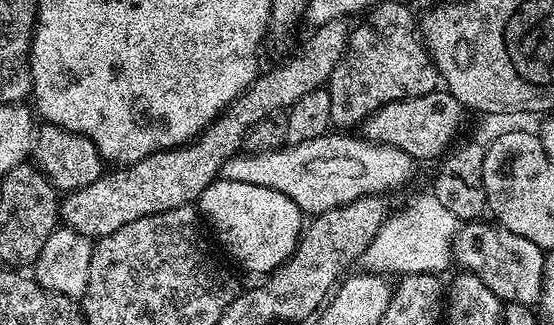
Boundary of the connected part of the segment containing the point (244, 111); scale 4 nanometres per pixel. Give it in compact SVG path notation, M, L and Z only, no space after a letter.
M348 19L332 20L312 29L309 41L294 56L289 56L278 68L262 71L228 104L205 131L193 137L179 148L164 148L134 164L114 167L101 173L91 186L83 186L74 192L64 193L59 204L59 220L62 225L90 238L115 234L127 222L147 218L151 214L163 214L163 210L175 210L198 203L213 181L218 179L223 162L238 155L243 148L243 138L253 126L273 112L284 112L305 94L317 88L325 88L335 66L345 55L349 44L351 24Z

